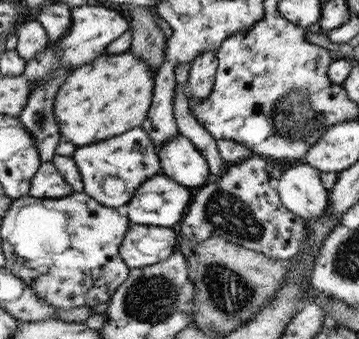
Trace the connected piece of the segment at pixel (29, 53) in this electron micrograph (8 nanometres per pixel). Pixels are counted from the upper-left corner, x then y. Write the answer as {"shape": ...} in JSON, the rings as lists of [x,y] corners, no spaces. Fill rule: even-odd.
{"shape":[[[32,16],[22,19],[16,26],[17,35],[16,52],[21,54],[26,61],[36,58],[49,43],[48,34],[44,26]]]}

